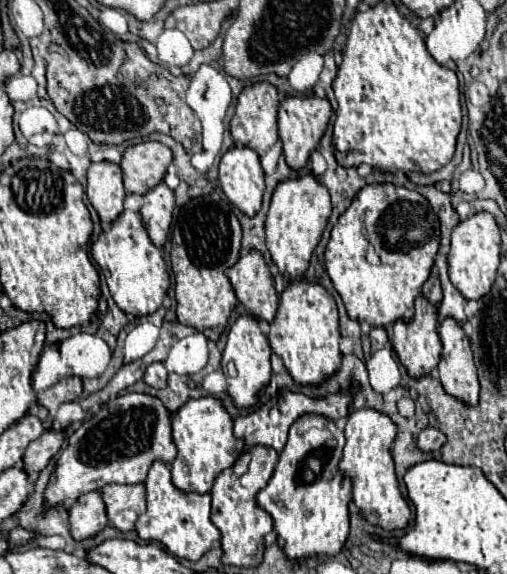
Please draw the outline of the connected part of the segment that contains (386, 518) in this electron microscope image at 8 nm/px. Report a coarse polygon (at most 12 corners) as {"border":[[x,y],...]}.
{"border":[[384,411],[350,413],[340,471],[354,503],[386,531],[410,521]]}

